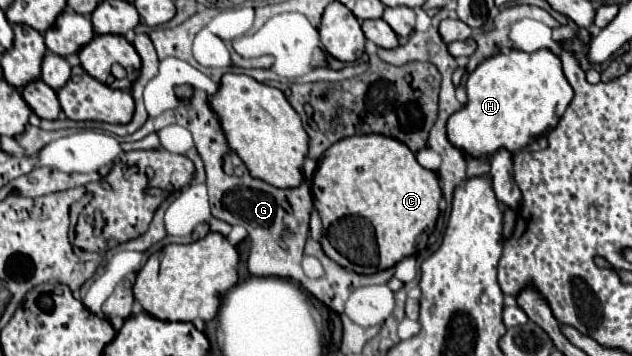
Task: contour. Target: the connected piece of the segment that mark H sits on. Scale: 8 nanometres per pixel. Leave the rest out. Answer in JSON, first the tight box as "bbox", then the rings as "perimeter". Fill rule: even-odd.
{"bbox":[446,48,574,158],"perimeter":[[[542,48],[532,54],[520,52],[520,50],[510,50],[508,54],[496,54],[488,60],[484,60],[470,76],[466,82],[466,92],[468,92],[468,102],[458,110],[456,114],[450,116],[446,124],[448,140],[452,146],[456,146],[460,152],[464,152],[470,158],[484,158],[496,154],[496,150],[506,148],[510,154],[530,146],[538,136],[548,134],[554,130],[568,108],[574,92],[568,84],[568,80],[562,74],[562,64],[560,58],[554,56],[550,50]]]}

